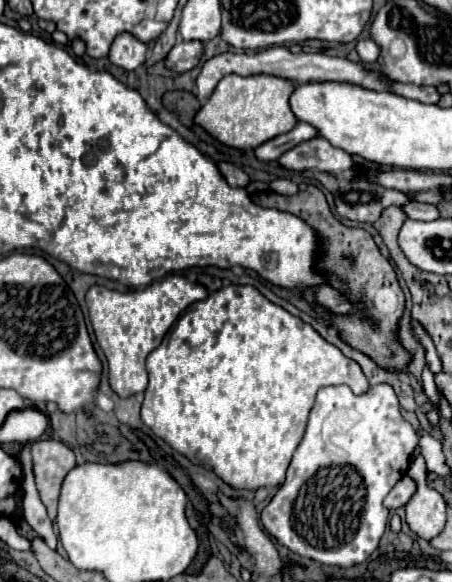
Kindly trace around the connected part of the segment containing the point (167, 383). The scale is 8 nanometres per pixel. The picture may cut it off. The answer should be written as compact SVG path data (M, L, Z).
M233 284L227 286L227 288L221 288L221 290L213 292L213 294L209 294L205 298L205 302L201 300L201 302L191 304L183 312L183 316L175 322L175 326L169 330L169 334L161 342L161 346L155 348L147 356L147 372L149 372L149 386L145 390L145 404L141 406L141 420L143 420L143 424L147 424L171 448L175 448L177 452L187 456L193 464L195 462L197 464L205 464L223 482L227 482L229 486L233 486L237 490L257 490L257 488L263 488L263 486L275 488L275 486L281 486L285 482L285 472L289 468L289 462L293 458L295 448L299 446L299 442L301 442L301 438L305 434L307 418L309 418L309 412L313 408L315 394L317 394L319 388L333 386L333 384L345 384L355 394L363 394L369 388L369 382L367 382L365 374L361 372L359 364L349 360L347 356L343 356L343 352L339 348L335 348L325 338L321 338L307 322L303 322L301 318L289 314L281 306L269 302L255 286L233 286Z

